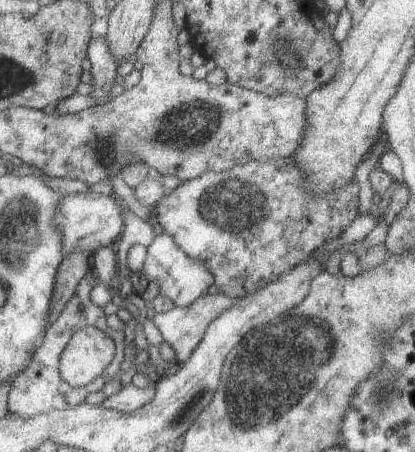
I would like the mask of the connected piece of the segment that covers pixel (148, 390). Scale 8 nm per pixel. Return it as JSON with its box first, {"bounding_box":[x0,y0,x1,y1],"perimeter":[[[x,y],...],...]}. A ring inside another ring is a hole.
{"bounding_box":[100,384,156,414],"perimeter":[[[132,384],[126,385],[117,394],[106,397],[100,406],[102,406],[102,410],[114,410],[114,412],[128,414],[152,402],[156,391],[156,384],[142,386],[142,388]]]}

